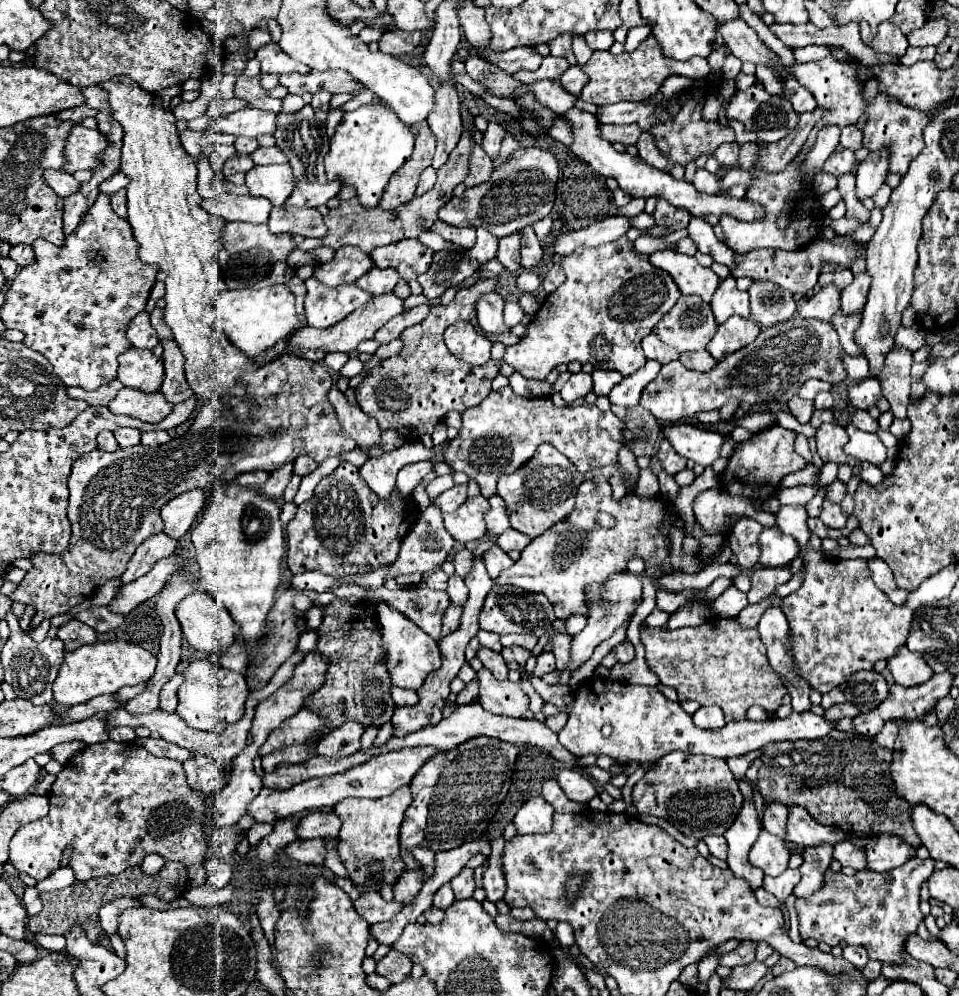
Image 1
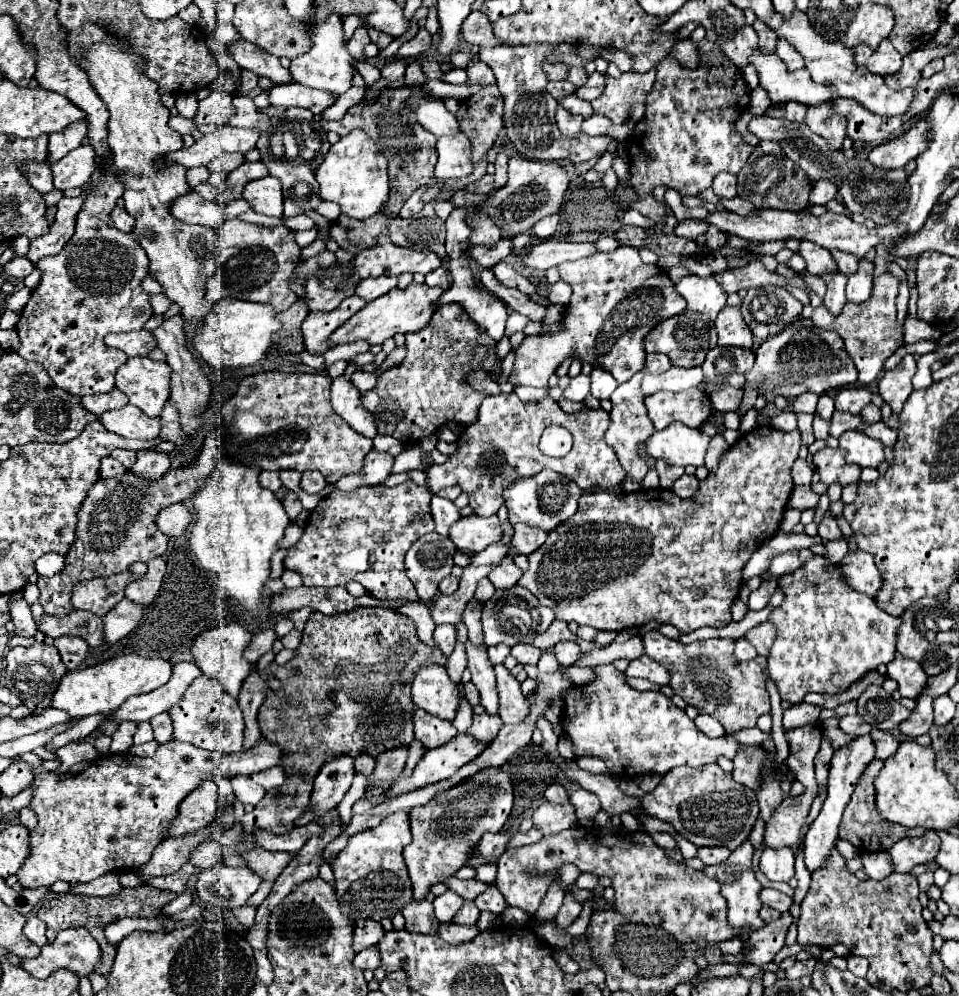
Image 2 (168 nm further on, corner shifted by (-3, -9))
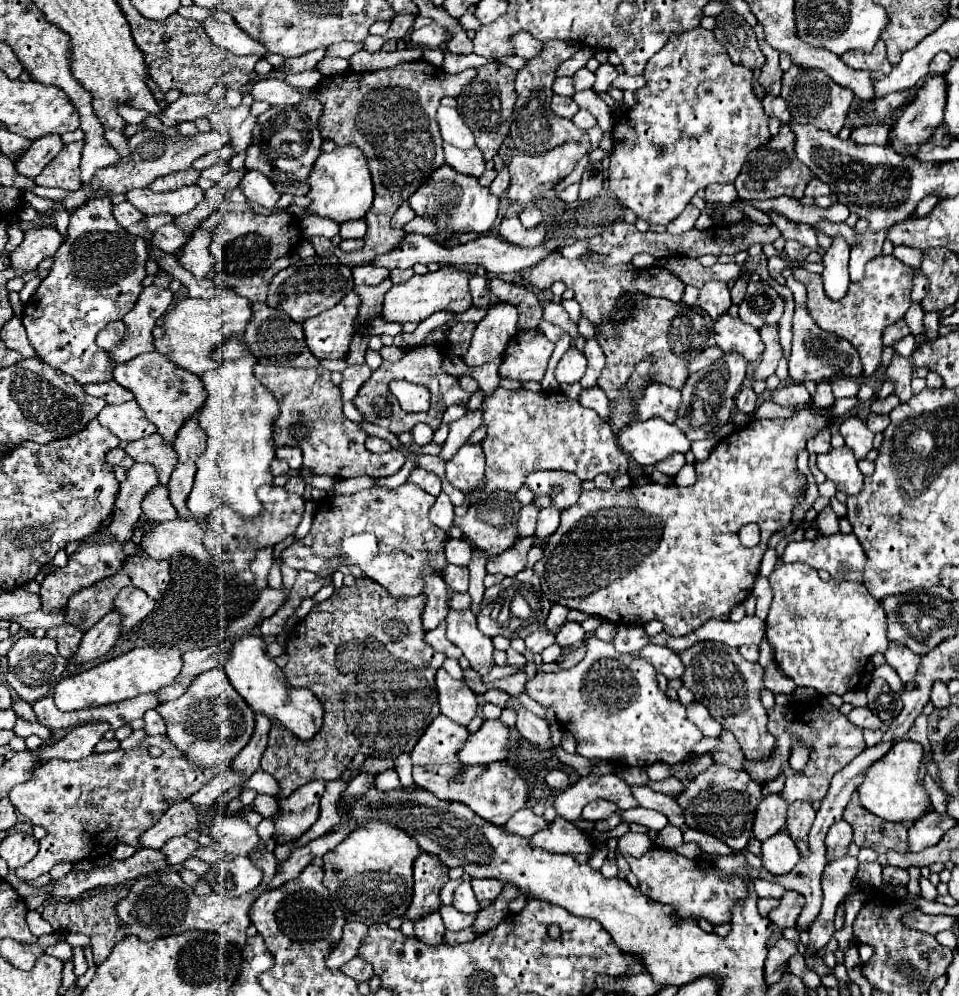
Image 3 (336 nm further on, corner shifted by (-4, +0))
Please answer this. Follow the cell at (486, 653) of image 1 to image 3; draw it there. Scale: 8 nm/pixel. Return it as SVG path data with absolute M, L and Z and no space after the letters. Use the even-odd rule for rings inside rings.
M511 696L507 708L515 708L515 710L517 710L515 728L519 730L519 734L521 734L525 740L529 740L531 744L541 746L541 748L545 748L545 750L551 750L551 752L555 750L555 746L553 746L553 742L551 742L549 724L547 724L543 718L535 716L535 714L529 712L525 706L521 706L521 704L515 700L515 696Z

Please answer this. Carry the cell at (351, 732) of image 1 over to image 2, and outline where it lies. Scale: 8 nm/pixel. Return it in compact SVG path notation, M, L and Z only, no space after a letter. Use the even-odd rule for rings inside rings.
M334 757L334 761L326 761L326 765L322 765L314 781L314 791L310 799L316 805L316 817L324 815L328 809L334 809L342 801L352 785L352 777L354 757Z

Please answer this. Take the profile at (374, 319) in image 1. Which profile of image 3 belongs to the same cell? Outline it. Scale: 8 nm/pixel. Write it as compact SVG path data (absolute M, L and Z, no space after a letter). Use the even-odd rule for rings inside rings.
M441 266L437 272L427 272L423 276L413 276L407 284L393 286L383 302L381 316L389 322L421 322L435 312L465 312L471 306L469 294L469 280L471 272L455 268L455 266Z

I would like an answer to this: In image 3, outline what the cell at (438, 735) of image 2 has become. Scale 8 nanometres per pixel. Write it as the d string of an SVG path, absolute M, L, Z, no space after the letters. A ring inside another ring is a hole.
M437 716L411 752L413 780L419 788L433 792L439 800L463 802L481 818L503 826L515 812L525 808L525 802L529 798L529 784L507 760L497 762L497 768L461 764L457 752L467 742L467 736L469 730L465 726L455 724L445 716Z

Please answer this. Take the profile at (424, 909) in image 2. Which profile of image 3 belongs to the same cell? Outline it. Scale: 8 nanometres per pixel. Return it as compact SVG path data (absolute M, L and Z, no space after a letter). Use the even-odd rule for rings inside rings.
M439 912L429 914L415 924L415 936L419 940L423 940L423 944L431 944L431 946L441 944L443 934L445 934L445 926L443 926L443 920L441 920Z

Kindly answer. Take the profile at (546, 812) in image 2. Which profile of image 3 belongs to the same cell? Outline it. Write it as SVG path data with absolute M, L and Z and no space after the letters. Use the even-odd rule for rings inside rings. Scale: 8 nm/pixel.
M589 774L579 778L575 784L565 788L553 804L561 818L575 822L581 816L585 804L591 800L609 800L615 802L621 810L639 806L631 796L631 786L617 774Z

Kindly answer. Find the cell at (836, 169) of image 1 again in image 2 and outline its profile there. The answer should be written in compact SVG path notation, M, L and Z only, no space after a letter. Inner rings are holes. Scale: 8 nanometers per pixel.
M816 181L814 183L814 189L810 191L810 203L814 205L826 205L828 201L832 201L838 193L838 187L832 183L832 181Z

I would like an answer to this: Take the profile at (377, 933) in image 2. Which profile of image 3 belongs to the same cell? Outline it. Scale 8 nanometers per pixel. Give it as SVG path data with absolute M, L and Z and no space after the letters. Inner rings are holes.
M347 922L343 926L343 938L341 938L341 942L333 948L331 956L327 958L327 968L337 970L345 962L349 962L351 958L355 958L357 956L357 950L359 950L359 944L361 944L361 938L363 938L365 932L367 932L367 926L365 924Z

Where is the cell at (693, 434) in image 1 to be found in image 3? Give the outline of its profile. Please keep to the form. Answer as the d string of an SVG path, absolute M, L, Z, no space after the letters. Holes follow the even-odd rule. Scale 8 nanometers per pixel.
M651 418L645 422L627 424L617 434L619 446L627 452L639 466L655 464L673 452L689 452L691 442L675 426L661 418Z

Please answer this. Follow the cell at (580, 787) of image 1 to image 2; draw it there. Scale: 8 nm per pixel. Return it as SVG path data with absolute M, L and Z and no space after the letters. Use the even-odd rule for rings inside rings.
M578 789L574 793L570 793L570 803L576 809L576 817L594 817L600 811L600 801L594 793L586 791L586 789Z

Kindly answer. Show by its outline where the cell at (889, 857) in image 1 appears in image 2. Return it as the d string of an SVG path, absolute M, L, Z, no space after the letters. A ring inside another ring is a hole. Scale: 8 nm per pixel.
M926 831L918 839L902 839L892 845L890 861L892 869L898 873L910 873L920 863L934 861L936 853L940 849L940 839L934 831Z

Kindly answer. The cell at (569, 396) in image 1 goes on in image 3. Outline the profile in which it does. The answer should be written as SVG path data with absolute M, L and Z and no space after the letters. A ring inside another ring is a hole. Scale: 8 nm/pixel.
M569 348L557 364L555 378L559 384L573 384L581 380L581 376L585 374L585 368L587 368L587 360L583 352L579 352L577 348Z

